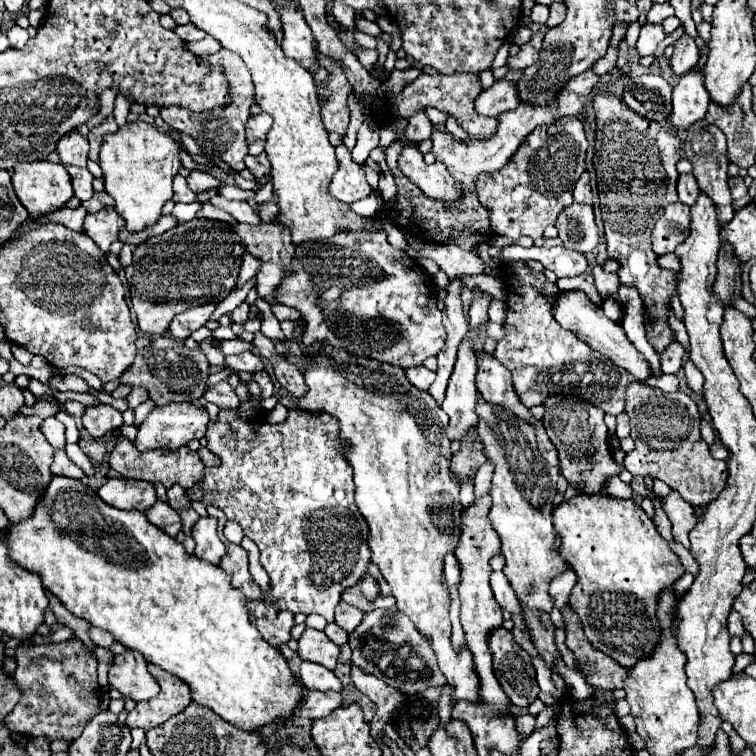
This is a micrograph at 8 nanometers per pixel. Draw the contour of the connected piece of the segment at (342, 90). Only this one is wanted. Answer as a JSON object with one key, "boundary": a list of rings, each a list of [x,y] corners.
{"boundary":[[[318,53],[318,63],[322,67],[326,67],[330,73],[330,77],[322,83],[322,95],[326,97],[326,101],[322,103],[324,127],[326,127],[326,131],[336,131],[336,133],[344,135],[348,129],[348,121],[350,121],[346,97],[350,95],[352,85],[346,81],[342,69],[328,57],[322,57]]]}

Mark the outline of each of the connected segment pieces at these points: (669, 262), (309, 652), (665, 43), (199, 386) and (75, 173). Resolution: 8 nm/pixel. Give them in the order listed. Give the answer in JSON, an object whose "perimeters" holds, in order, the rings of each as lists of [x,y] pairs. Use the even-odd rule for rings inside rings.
{"perimeters":[[[[668,253],[668,255],[660,255],[658,257],[658,265],[664,267],[664,269],[672,269],[672,271],[680,271],[680,261],[674,253]]],[[[306,627],[306,631],[302,633],[302,637],[298,639],[298,655],[304,661],[312,661],[318,665],[324,665],[326,669],[334,671],[336,669],[336,661],[340,655],[340,647],[334,645],[324,631],[318,629],[310,629]]],[[[680,26],[672,34],[666,36],[666,38],[658,45],[654,55],[660,56],[663,54],[666,47],[674,45],[674,43],[682,36],[684,28]]],[[[160,335],[154,337],[148,347],[136,353],[134,363],[120,375],[120,385],[146,387],[156,405],[166,405],[172,401],[196,403],[206,389],[206,379],[208,379],[208,359],[204,353],[188,349],[180,339]]],[[[66,167],[68,173],[70,173],[70,179],[72,179],[72,185],[74,185],[74,197],[78,201],[86,201],[92,197],[92,173],[88,169],[80,169],[80,167]]]]}

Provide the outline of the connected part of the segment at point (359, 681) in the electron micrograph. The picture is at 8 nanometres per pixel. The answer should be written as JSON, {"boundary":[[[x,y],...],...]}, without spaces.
{"boundary":[[[351,663],[350,667],[350,677],[352,677],[354,685],[356,685],[370,701],[374,701],[376,707],[378,707],[376,717],[370,722],[371,735],[374,739],[377,739],[378,735],[384,732],[386,723],[392,721],[392,717],[396,715],[398,707],[400,707],[402,701],[404,701],[404,695],[400,695],[398,691],[394,691],[390,685],[382,683],[378,677],[368,675],[368,673],[362,673],[353,663]]]}

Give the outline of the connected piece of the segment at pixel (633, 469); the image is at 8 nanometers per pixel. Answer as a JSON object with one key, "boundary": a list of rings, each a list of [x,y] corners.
{"boundary":[[[634,381],[626,389],[624,411],[630,417],[630,437],[636,443],[634,451],[630,451],[624,459],[624,465],[632,475],[650,475],[666,481],[694,507],[708,505],[718,497],[718,493],[728,487],[726,463],[716,461],[700,437],[700,415],[690,395],[682,391],[662,393],[660,389]]]}

